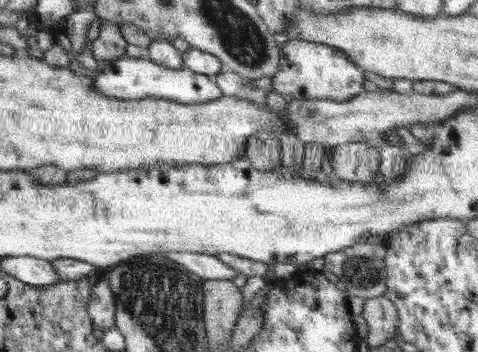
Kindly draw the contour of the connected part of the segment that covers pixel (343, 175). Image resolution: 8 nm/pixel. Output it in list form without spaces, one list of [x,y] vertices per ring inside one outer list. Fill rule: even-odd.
[[[344,143],[333,148],[333,174],[349,183],[367,185],[378,174],[379,150],[368,143]]]

